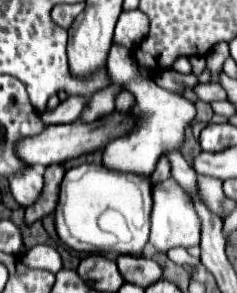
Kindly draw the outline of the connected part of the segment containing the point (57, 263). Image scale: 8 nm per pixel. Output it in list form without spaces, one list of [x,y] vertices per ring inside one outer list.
[[[37,245],[23,255],[23,263],[31,269],[45,269],[57,273],[61,269],[61,255],[49,245]]]

